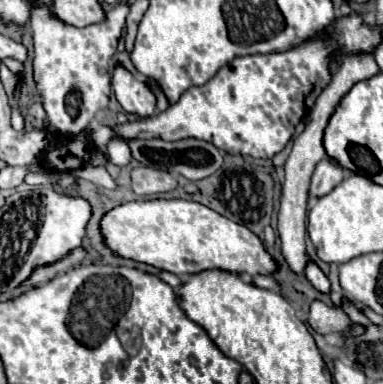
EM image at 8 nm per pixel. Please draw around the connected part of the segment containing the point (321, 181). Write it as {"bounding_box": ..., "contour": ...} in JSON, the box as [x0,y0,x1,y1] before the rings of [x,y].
{"bounding_box":[309,160,343,198],"contour":[[[321,160],[313,172],[311,178],[311,188],[309,188],[309,198],[321,198],[327,192],[331,192],[339,182],[343,180],[343,168],[337,166],[333,160]]]}

